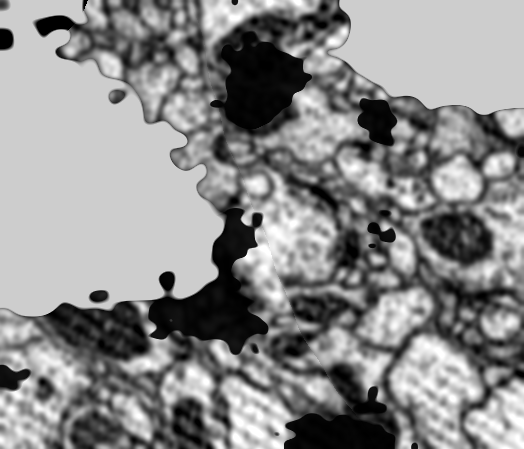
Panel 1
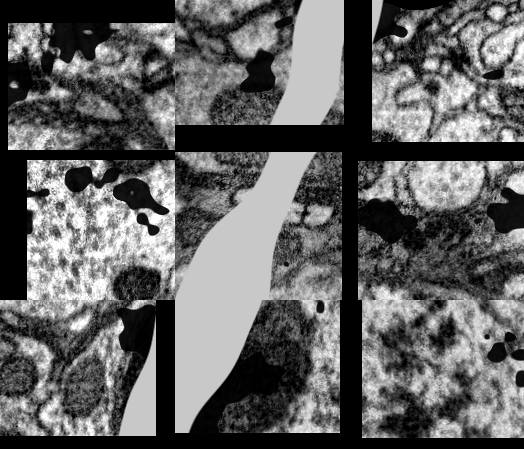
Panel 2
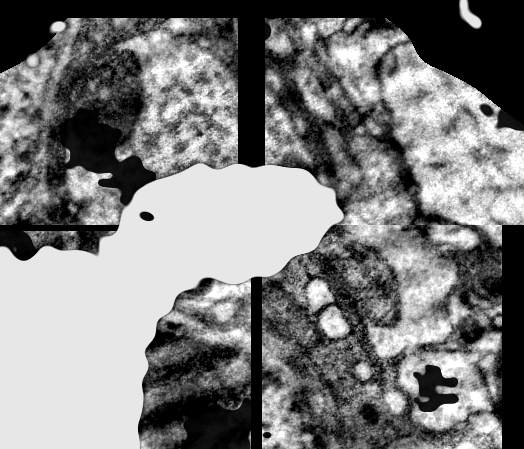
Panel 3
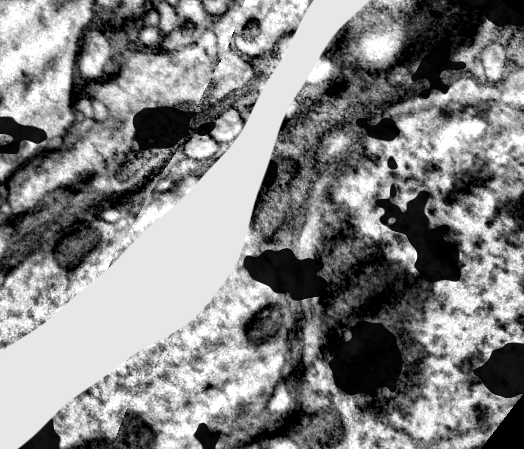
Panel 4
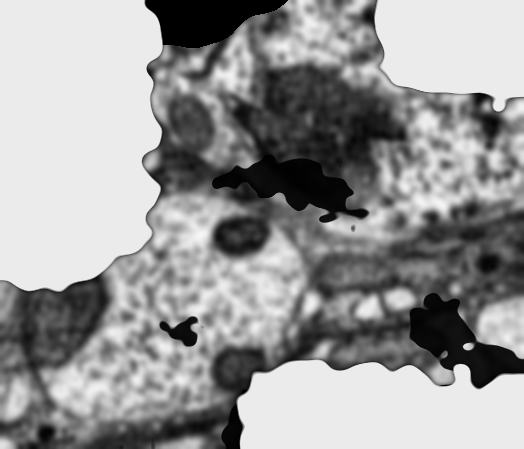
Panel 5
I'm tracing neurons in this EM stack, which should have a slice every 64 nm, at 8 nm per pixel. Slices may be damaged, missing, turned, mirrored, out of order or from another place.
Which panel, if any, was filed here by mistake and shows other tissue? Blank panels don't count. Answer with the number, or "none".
1

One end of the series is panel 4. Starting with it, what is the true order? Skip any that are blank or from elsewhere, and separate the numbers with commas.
4, 3, 5, 2

